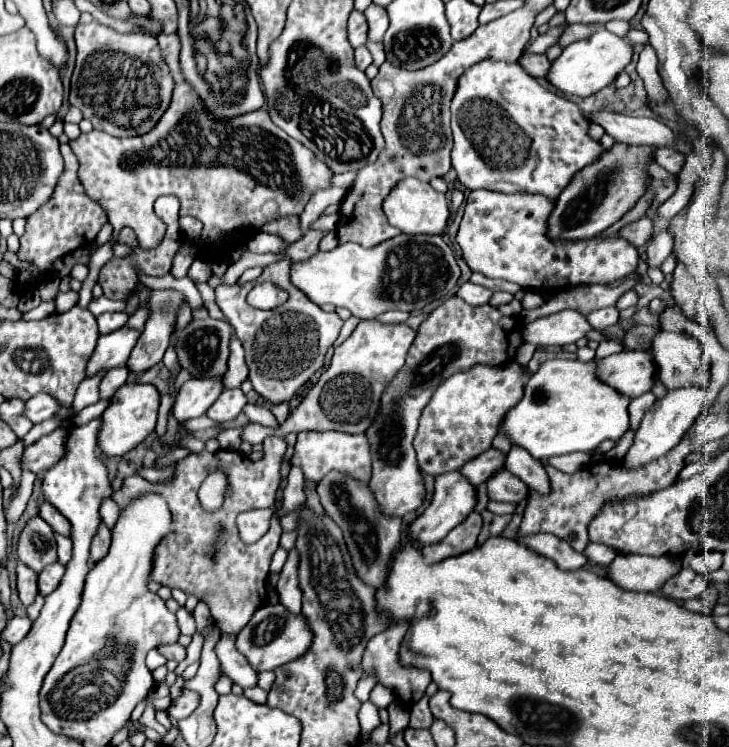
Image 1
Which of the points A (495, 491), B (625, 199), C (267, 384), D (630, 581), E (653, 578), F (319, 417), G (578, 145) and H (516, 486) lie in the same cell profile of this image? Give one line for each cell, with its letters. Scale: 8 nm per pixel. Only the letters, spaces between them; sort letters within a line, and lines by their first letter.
A H
B
C
D E
F
G

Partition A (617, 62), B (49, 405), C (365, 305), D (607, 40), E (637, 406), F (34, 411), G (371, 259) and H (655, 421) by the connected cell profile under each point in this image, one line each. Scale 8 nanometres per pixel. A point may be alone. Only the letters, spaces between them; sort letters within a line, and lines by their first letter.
A D
B F
C G
E
H

